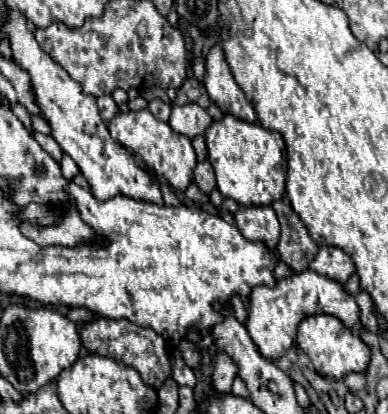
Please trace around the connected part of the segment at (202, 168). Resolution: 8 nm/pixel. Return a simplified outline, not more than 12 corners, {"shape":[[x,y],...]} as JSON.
{"shape":[[208,161],[194,169],[194,183],[210,195],[216,187],[214,171]]}

